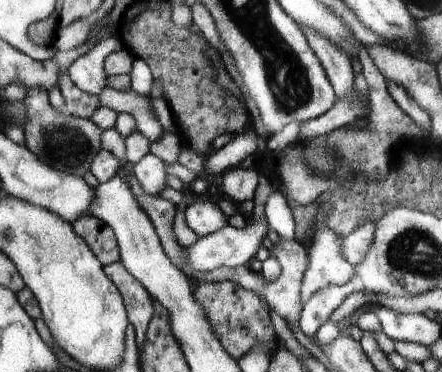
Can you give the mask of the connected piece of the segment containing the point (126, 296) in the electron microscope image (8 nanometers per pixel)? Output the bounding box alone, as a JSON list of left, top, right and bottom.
[103,262,153,351]

